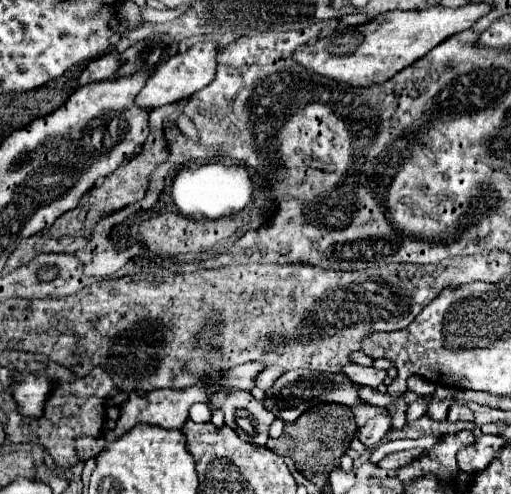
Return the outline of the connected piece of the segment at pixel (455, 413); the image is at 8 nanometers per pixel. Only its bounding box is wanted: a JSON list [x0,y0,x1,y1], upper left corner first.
[448,405,474,423]

